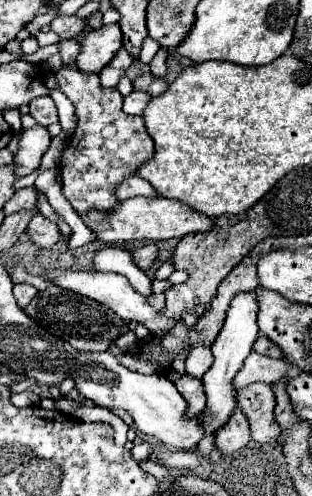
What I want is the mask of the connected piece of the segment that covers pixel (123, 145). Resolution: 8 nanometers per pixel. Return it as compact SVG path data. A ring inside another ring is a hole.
M62 67L54 73L54 77L60 85L60 91L72 101L74 111L76 111L76 119L78 119L76 129L66 139L66 145L64 145L62 157L60 157L62 195L72 203L72 207L76 209L78 215L84 215L86 211L92 211L92 209L108 211L118 203L118 197L114 193L116 185L120 181L124 181L126 177L134 175L138 165L142 165L144 161L150 159L150 155L154 153L154 141L146 133L142 117L126 115L122 111L122 95L118 93L118 89L106 89L100 85L98 73L86 73L86 71L80 71L76 67Z

